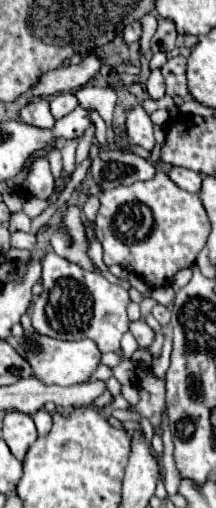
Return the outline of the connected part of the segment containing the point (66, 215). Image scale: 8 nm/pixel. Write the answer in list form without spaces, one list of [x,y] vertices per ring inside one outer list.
[[[70,205],[62,213],[62,221],[64,221],[64,231],[56,231],[50,237],[54,253],[68,259],[70,263],[80,265],[86,271],[94,271],[96,265],[88,257],[88,237],[86,237],[86,227],[82,223],[82,209]]]

